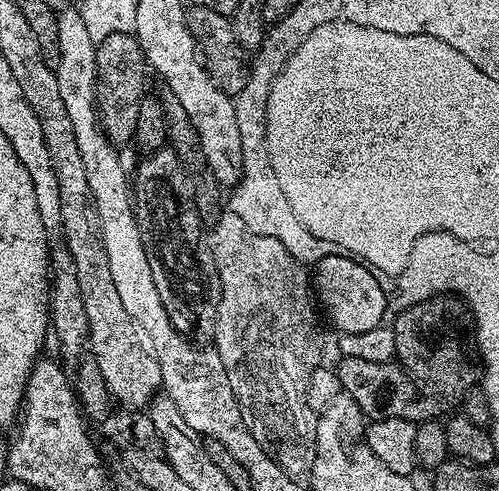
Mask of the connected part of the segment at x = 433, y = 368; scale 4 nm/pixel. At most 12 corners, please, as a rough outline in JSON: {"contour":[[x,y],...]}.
{"contour":[[450,295],[393,321],[395,359],[342,357],[368,421],[450,413],[481,380]]}

